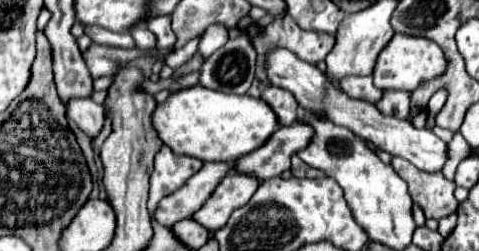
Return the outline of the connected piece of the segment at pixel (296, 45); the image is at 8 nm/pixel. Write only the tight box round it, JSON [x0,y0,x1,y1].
[254,16,334,84]

